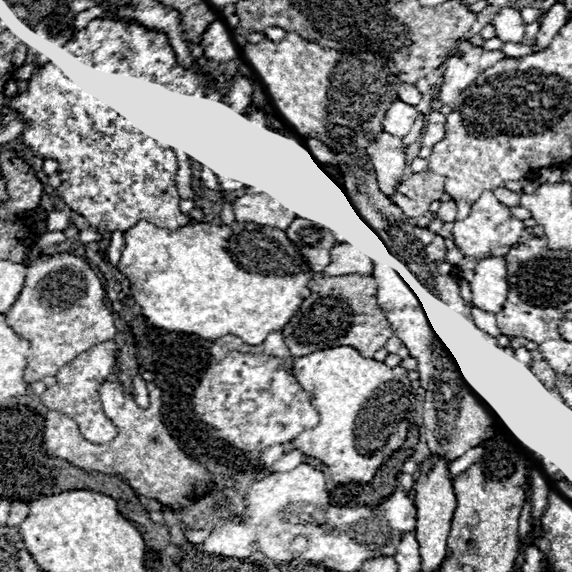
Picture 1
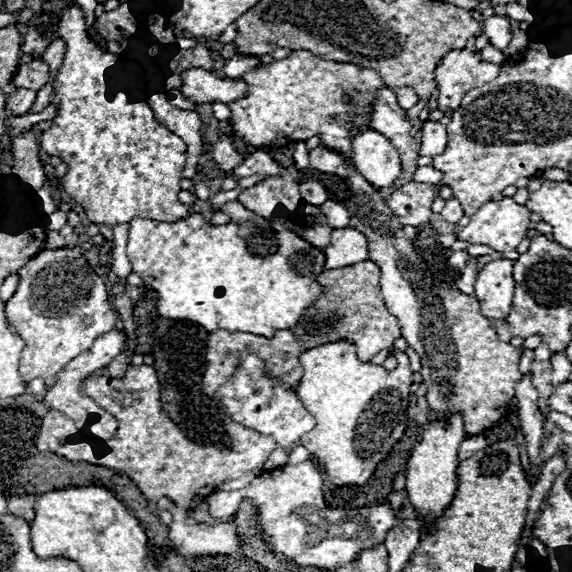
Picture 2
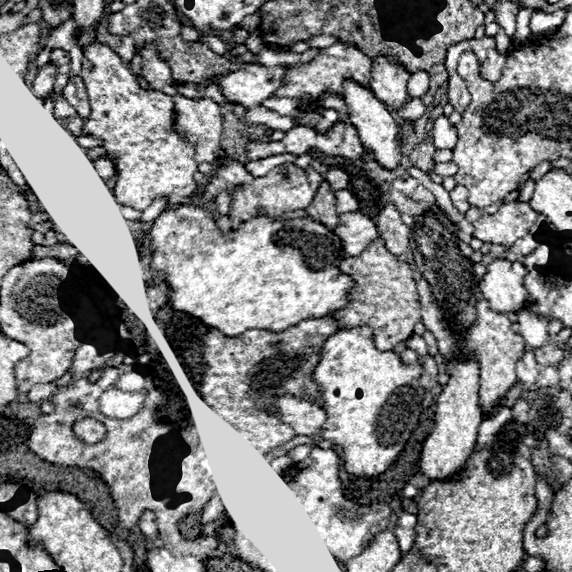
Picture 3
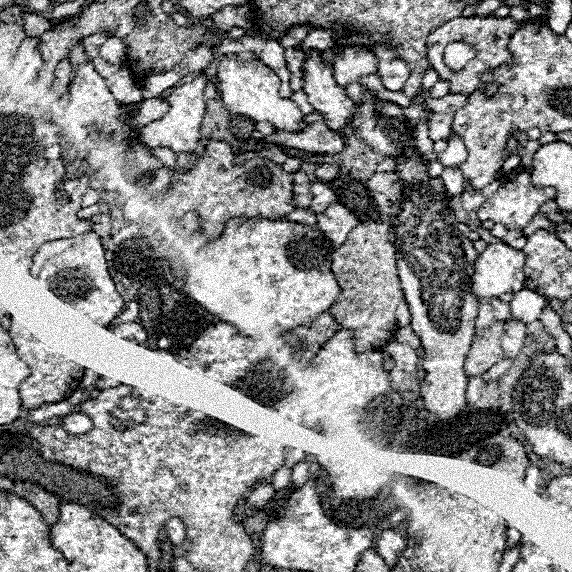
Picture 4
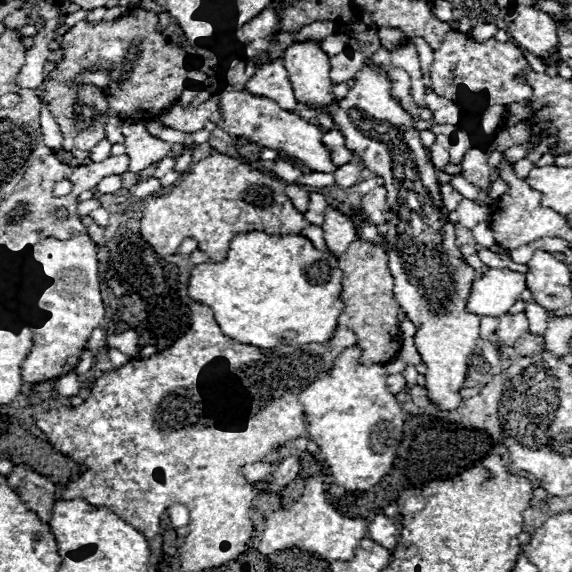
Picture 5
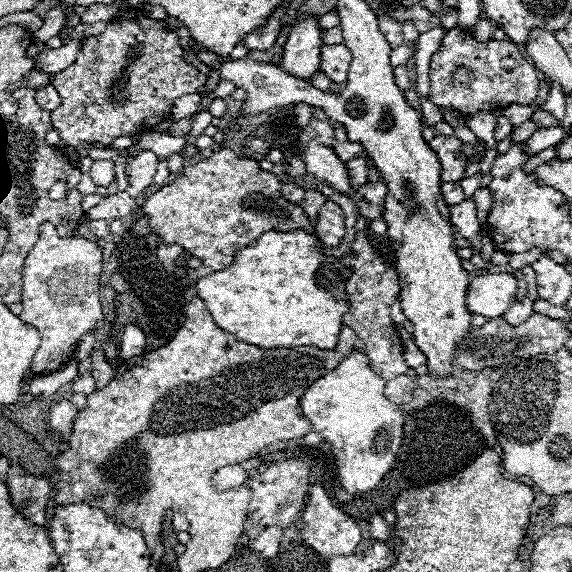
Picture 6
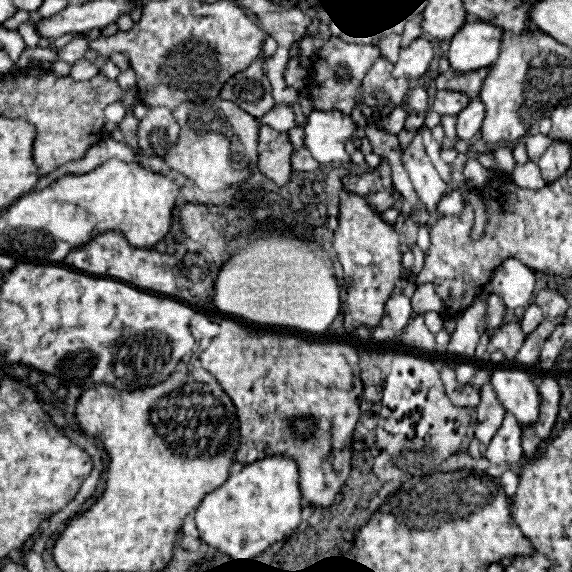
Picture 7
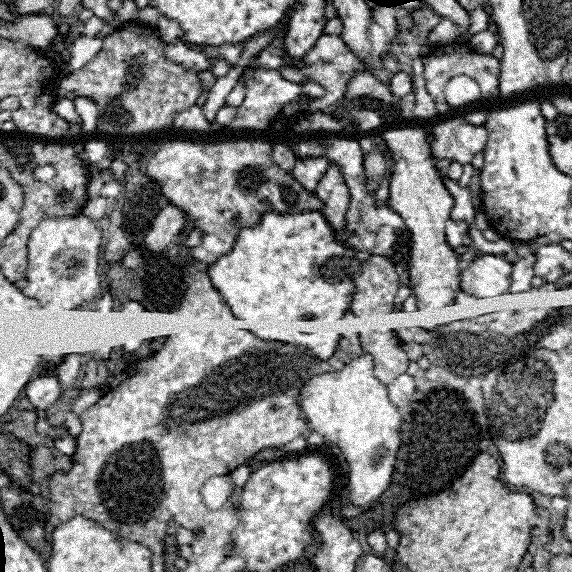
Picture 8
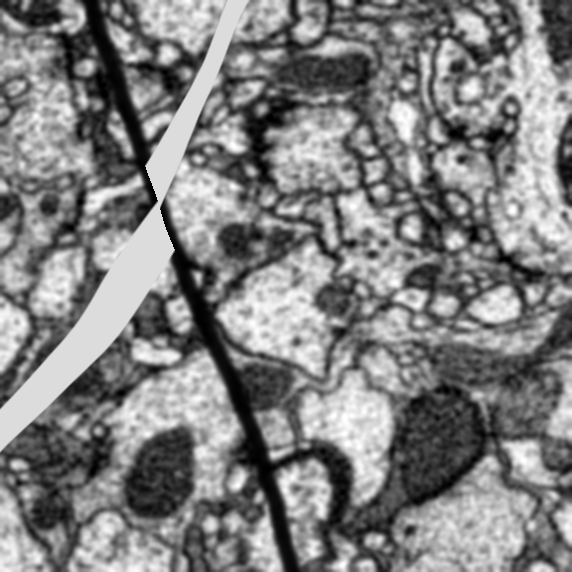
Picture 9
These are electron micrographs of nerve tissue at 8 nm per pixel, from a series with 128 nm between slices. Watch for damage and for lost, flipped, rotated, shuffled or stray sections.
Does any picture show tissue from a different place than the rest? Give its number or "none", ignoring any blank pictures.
7

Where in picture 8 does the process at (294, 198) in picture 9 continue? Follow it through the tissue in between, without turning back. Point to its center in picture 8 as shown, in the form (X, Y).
(307, 172)

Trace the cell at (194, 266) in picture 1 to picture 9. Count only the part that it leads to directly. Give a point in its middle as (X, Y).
(290, 308)

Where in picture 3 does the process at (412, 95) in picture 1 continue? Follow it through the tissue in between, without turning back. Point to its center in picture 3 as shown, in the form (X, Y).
(418, 85)

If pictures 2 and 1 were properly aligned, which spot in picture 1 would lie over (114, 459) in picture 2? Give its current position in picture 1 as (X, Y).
(113, 463)

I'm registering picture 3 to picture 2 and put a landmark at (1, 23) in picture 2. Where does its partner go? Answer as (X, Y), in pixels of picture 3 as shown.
(17, 12)

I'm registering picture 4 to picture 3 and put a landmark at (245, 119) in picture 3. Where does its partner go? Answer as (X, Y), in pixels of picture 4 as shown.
(229, 109)

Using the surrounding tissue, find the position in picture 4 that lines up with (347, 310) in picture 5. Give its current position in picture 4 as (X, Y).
(345, 297)

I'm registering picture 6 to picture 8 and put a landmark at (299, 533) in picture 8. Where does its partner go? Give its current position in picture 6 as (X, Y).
(299, 521)

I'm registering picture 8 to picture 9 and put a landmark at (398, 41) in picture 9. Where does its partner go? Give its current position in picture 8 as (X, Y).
(391, 36)

